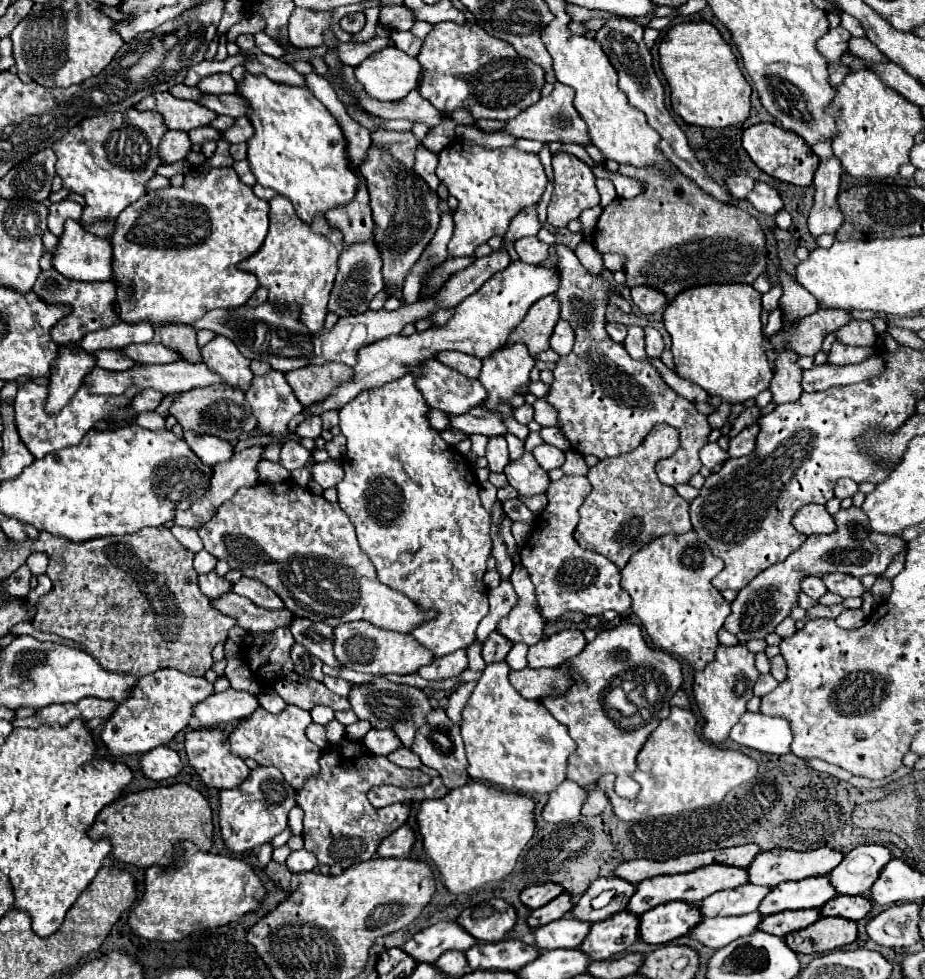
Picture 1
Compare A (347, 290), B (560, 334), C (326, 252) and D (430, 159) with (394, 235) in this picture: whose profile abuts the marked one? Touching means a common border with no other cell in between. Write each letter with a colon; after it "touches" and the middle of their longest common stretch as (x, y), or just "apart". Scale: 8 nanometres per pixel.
A: touches (381, 261)
B: apart
C: apart
D: touches (423, 180)

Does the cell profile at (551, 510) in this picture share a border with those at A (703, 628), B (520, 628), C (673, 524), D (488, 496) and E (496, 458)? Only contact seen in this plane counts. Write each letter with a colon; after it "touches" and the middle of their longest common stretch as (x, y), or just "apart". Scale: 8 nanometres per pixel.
A: touches (625, 590)
B: touches (531, 582)
C: touches (576, 526)
D: apart
E: apart

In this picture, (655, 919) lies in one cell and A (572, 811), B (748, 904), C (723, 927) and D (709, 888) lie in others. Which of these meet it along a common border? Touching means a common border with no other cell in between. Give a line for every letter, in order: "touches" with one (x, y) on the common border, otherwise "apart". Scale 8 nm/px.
A: apart
B: touches (699, 911)
C: touches (695, 924)
D: touches (667, 903)

